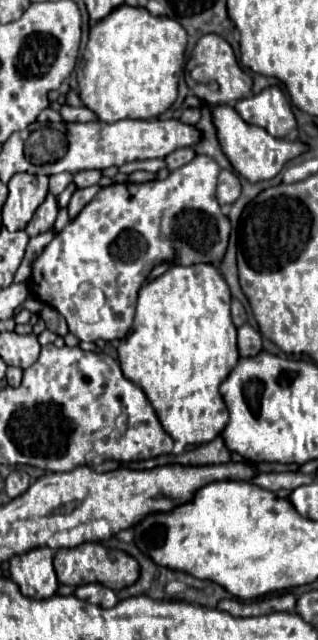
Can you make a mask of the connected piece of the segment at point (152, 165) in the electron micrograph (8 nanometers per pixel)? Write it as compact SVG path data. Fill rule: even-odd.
M149 159L149 161L137 161L135 163L135 171L137 169L143 169L143 171L151 171L151 173L157 173L159 169L165 167L165 161L163 159Z

